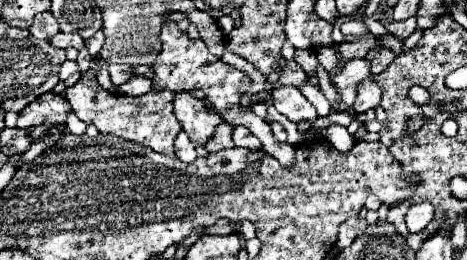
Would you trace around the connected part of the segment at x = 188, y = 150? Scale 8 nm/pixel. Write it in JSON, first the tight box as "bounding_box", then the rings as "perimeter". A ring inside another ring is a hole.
{"bounding_box":[175,131,197,163],"perimeter":[[[179,131],[177,137],[175,137],[175,155],[177,155],[181,161],[185,161],[185,163],[195,161],[195,157],[197,157],[195,147],[191,145],[187,133],[183,133],[183,131]]]}

